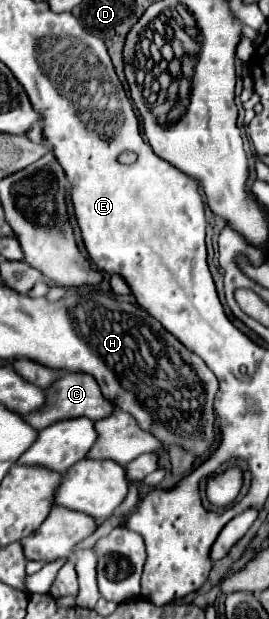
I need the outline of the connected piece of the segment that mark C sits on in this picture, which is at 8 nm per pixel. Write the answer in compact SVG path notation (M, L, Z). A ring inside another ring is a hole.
M68 372L62 378L58 378L58 382L54 382L54 386L48 388L46 392L46 404L36 410L34 414L24 416L36 430L42 430L58 420L66 420L66 418L74 418L74 416L86 416L94 422L110 416L114 412L114 402L104 398L104 394L100 392L100 386L96 384L96 380L90 374L84 372Z

